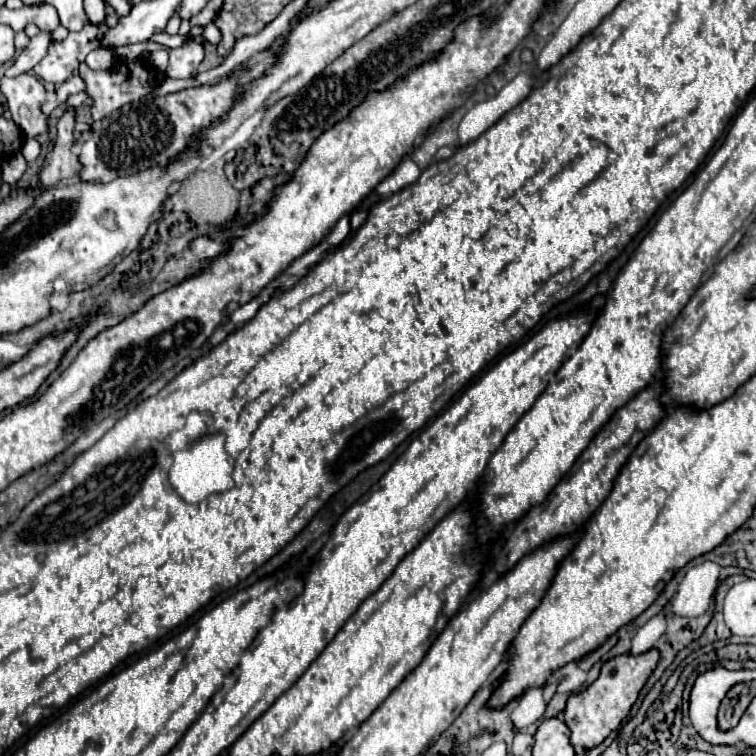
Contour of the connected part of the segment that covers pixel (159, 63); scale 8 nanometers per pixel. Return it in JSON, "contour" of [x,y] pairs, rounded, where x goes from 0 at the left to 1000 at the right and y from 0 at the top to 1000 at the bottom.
{"contour":[[[209,65],[209,67],[198,70],[198,83],[201,83],[201,89],[206,89],[206,94],[217,97],[222,89],[222,75],[225,75],[222,65]]]}

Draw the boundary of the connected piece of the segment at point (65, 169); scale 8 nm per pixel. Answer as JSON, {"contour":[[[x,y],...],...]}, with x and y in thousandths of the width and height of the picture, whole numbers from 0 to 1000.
{"contour":[[[93,142],[77,157],[77,181],[74,181],[74,194],[69,200],[69,210],[50,229],[50,242],[56,247],[71,245],[82,234],[101,234],[106,216],[103,216],[101,202],[95,200],[98,194],[95,173],[98,173],[98,144]]]}

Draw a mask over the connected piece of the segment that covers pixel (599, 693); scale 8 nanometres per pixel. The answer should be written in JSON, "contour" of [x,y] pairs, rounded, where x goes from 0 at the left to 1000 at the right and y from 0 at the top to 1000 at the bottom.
{"contour":[[[870,858],[854,861],[852,866],[844,866],[844,869],[839,866],[812,869],[796,880],[791,898],[780,909],[775,909],[767,917],[757,917],[751,922],[751,933],[746,938],[746,956],[757,967],[754,983],[762,991],[765,988],[783,991],[794,985],[812,964],[817,964],[823,951],[833,943],[836,933],[841,930],[847,911],[854,906],[857,896],[868,885],[870,869],[873,869]]]}

